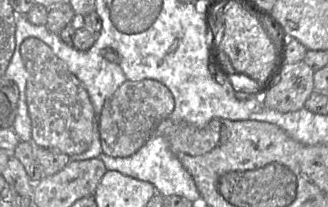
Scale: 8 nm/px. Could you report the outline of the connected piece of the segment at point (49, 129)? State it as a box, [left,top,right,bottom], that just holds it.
[20,38,96,156]

